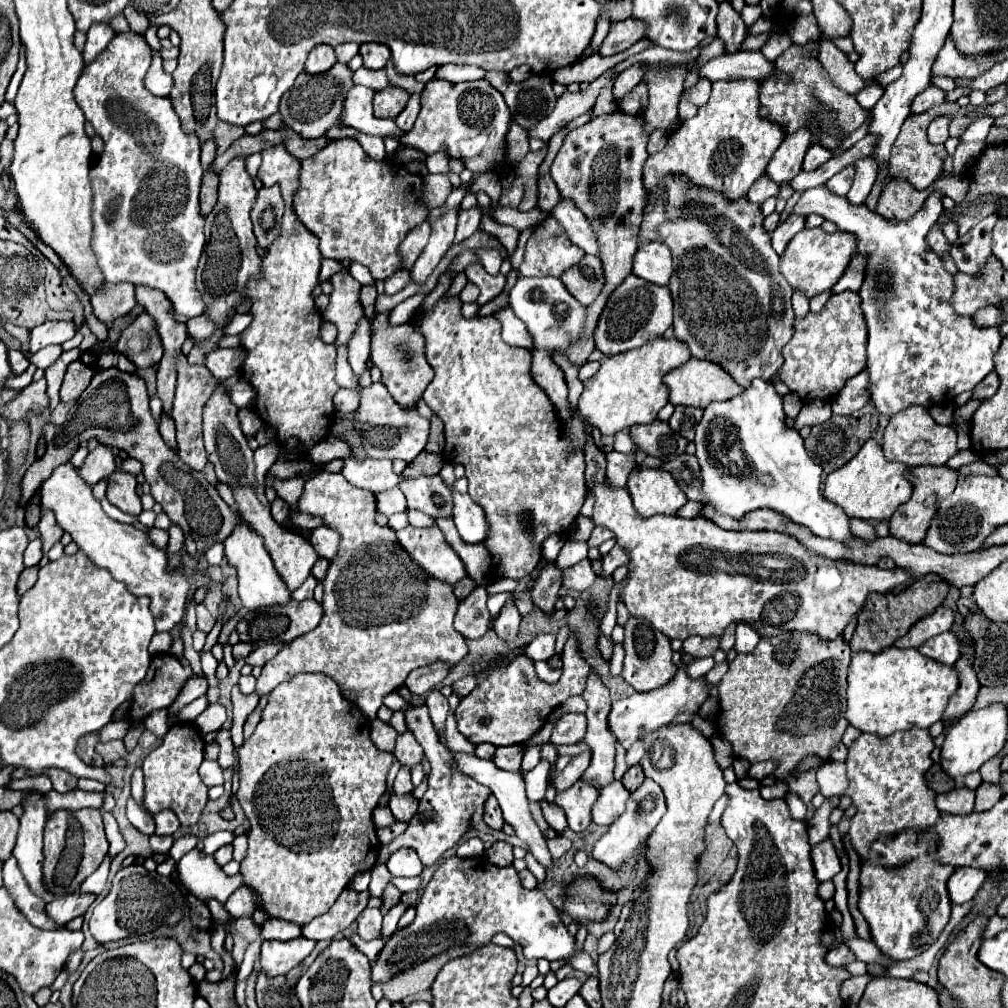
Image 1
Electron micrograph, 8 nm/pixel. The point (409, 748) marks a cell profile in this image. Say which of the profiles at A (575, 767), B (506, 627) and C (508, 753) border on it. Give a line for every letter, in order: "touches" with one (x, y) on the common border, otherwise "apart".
A: apart
B: apart
C: apart

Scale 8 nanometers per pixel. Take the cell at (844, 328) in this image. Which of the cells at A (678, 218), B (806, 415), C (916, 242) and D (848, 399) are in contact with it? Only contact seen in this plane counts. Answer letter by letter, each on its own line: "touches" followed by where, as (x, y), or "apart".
A: touches (783, 357)
B: touches (817, 398)
C: touches (866, 328)
D: touches (846, 382)

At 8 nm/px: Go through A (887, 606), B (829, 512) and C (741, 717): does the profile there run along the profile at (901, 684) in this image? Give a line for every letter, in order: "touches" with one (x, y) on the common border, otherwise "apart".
A: touches (873, 652)
B: apart
C: touches (845, 690)

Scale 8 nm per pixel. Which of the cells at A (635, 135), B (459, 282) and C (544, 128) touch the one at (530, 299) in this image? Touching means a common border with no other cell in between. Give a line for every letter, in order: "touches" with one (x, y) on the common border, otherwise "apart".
A: touches (580, 332)
B: apart
C: apart

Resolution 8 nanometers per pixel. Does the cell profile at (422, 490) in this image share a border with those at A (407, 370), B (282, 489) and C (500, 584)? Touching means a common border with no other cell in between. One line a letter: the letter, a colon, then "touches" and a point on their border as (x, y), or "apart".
A: apart
B: apart
C: apart

